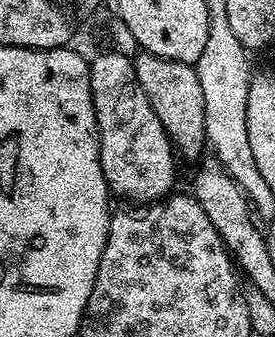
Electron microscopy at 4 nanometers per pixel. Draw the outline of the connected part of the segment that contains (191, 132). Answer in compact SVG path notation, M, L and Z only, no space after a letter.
M141 51L138 56L133 59L135 77L139 77L139 86L143 88L143 93L147 93L147 101L151 101L155 117L159 117L163 129L169 134L170 142L180 154L182 151L187 158L200 160L206 154L207 140L203 88L199 85L196 66L171 61L167 57L153 55L150 51Z

